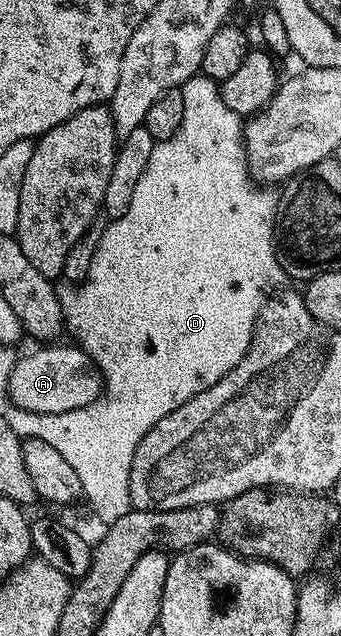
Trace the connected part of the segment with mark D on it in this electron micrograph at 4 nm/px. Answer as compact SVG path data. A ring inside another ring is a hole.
M195 75L181 85L182 98L184 99L184 123L180 123L180 131L172 135L172 139L157 142L152 151L152 159L148 159L148 167L136 183L136 191L132 195L132 203L128 211L124 211L122 217L115 217L109 222L110 226L100 233L100 240L94 259L90 264L90 270L86 272L82 285L79 289L72 286L61 286L60 296L62 298L62 316L65 328L68 333L75 337L73 339L81 349L90 356L96 363L96 367L102 373L102 384L104 395L99 397L93 405L80 407L79 410L65 411L64 414L50 414L50 425L30 425L30 439L43 441L49 446L60 451L64 460L76 475L80 475L82 484L82 497L90 500L96 516L102 523L109 523L128 515L131 511L130 503L130 472L132 471L132 455L136 455L136 447L140 447L140 439L160 423L176 407L184 407L188 399L200 395L212 383L220 383L228 371L244 359L248 347L252 343L254 328L258 322L258 316L266 306L268 295L273 294L281 281L284 281L282 265L278 261L276 248L276 222L278 219L278 197L273 188L263 187L250 172L246 163L246 147L244 144L244 121L237 113L228 111L228 107L222 98L222 90L219 82L210 77Z

